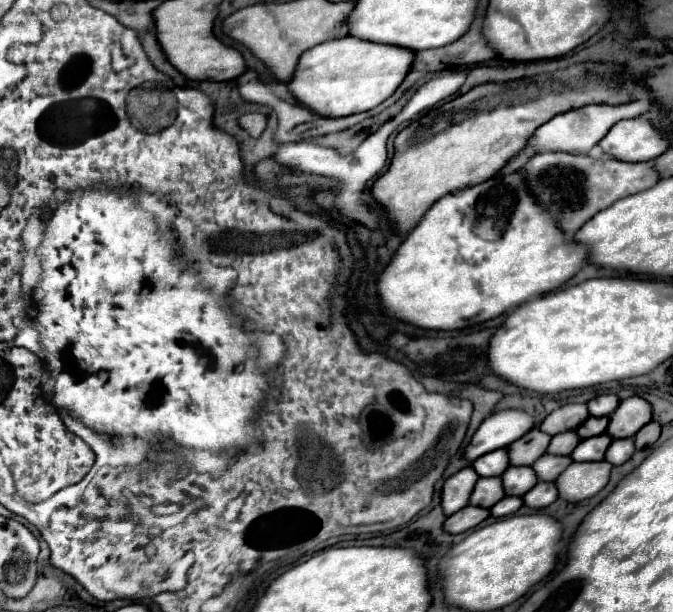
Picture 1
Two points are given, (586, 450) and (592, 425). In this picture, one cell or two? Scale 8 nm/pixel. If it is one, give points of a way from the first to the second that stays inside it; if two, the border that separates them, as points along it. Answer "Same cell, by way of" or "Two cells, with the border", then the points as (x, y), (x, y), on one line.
Two cells, with the border (581, 439), (596, 437), (600, 434), (606, 433)

